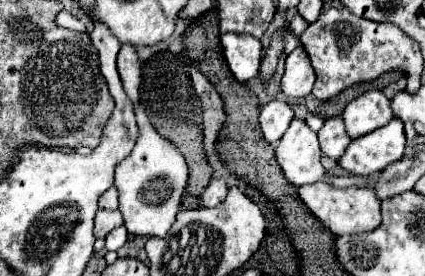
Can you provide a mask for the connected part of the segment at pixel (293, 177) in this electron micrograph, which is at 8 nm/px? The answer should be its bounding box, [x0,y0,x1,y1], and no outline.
[276,118,360,188]

